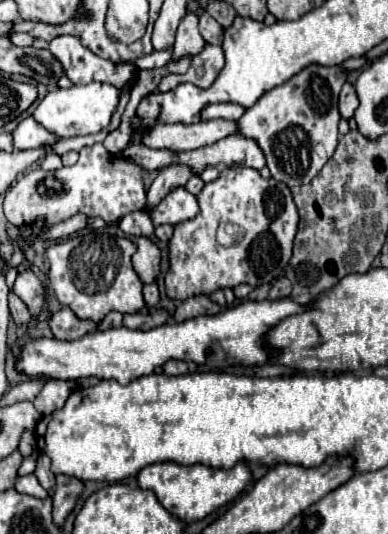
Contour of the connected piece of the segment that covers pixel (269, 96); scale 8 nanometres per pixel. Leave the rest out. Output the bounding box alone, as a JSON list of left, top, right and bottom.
[238,64,348,188]

